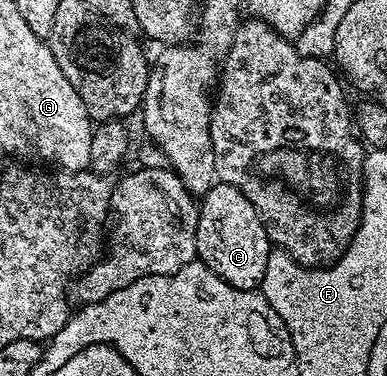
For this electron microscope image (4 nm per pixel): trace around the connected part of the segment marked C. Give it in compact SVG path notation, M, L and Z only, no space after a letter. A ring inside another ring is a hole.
M230 184L214 185L199 200L194 219L196 257L213 274L236 289L254 291L261 283L271 251L269 236L251 202Z

